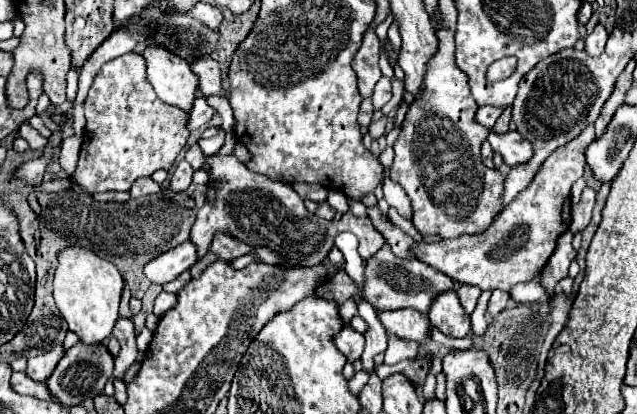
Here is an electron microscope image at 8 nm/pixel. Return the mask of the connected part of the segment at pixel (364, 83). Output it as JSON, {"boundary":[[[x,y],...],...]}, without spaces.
{"boundary":[[[366,31],[362,45],[358,53],[352,59],[352,67],[358,75],[358,91],[362,97],[370,97],[374,91],[374,85],[382,77],[380,67],[378,67],[378,51],[380,51],[380,41],[374,31]]]}

